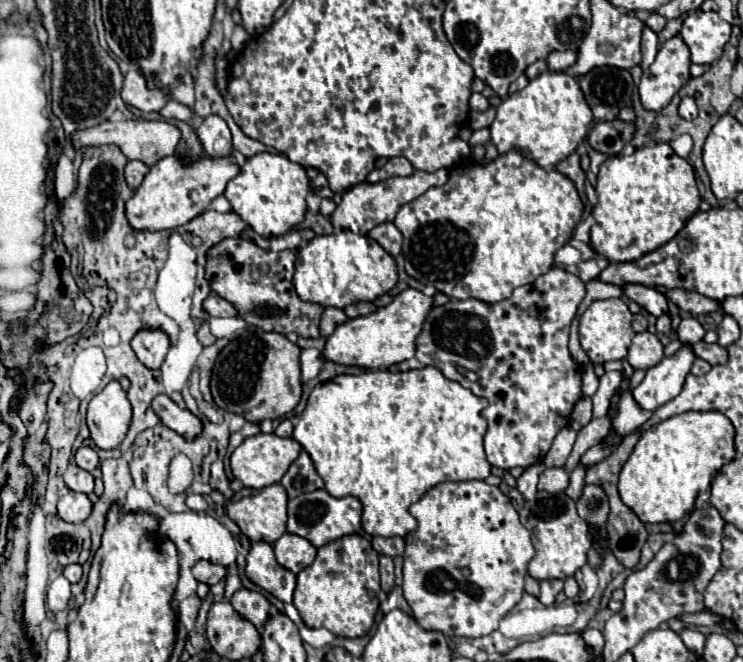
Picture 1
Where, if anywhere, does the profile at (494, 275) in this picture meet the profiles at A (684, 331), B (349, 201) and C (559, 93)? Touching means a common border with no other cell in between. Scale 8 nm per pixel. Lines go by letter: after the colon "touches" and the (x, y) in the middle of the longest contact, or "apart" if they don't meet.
A: apart
B: touches (423, 193)
C: touches (527, 157)

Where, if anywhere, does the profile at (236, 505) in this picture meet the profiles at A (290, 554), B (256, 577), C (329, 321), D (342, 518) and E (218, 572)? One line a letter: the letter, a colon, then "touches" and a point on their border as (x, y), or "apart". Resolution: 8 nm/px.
A: touches (279, 537)
B: touches (262, 541)
C: apart
D: touches (286, 514)
E: apart

